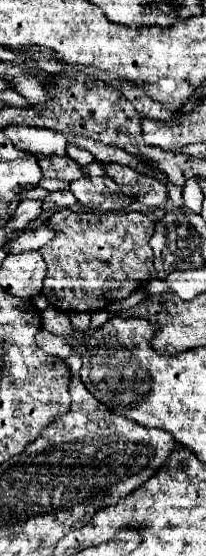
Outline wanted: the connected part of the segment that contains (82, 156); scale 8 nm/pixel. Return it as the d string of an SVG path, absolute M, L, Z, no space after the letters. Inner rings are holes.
M69 146L67 148L67 156L71 156L75 162L79 162L81 166L87 166L89 162L93 162L95 158L93 158L93 154L89 154L87 150L83 150L83 148L77 148L77 146Z

